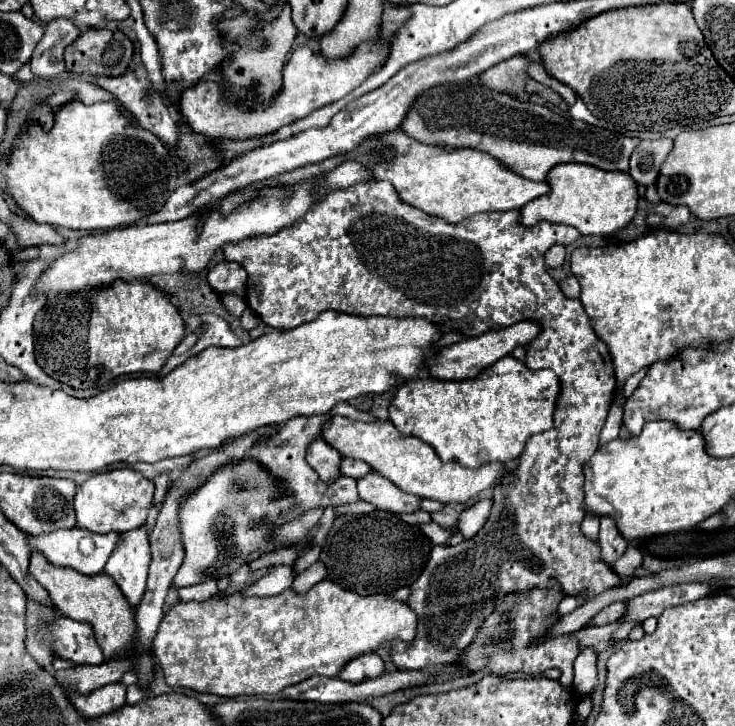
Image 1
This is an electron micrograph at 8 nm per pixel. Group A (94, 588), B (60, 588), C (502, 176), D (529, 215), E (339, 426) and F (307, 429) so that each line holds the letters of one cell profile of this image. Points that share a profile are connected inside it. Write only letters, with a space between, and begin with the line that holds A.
A B
C
D
E
F

